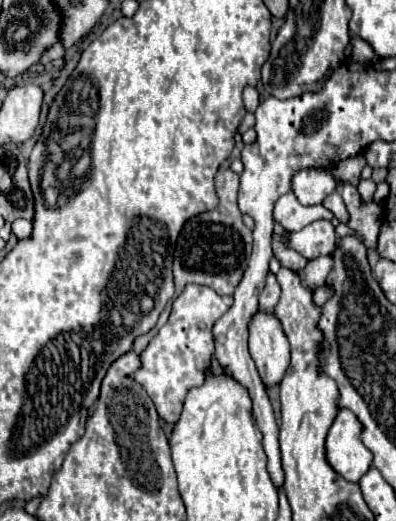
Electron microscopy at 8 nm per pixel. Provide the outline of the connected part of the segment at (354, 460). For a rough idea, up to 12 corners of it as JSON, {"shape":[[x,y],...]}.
{"shape":[[340,409],[326,439],[326,457],[346,481],[372,467],[362,423]]}

